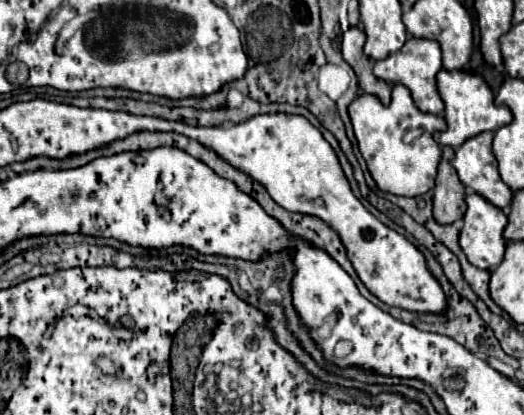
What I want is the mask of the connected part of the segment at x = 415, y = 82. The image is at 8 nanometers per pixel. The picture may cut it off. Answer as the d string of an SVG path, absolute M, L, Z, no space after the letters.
M411 37L411 39L407 39L407 43L399 51L395 51L389 57L377 61L375 67L373 67L373 73L379 79L387 81L387 83L401 83L401 85L405 85L411 91L413 101L415 101L415 105L421 111L441 115L445 105L443 105L443 99L439 97L437 81L435 81L435 75L437 75L439 69L441 69L441 49L439 49L439 43L431 41L431 39Z

